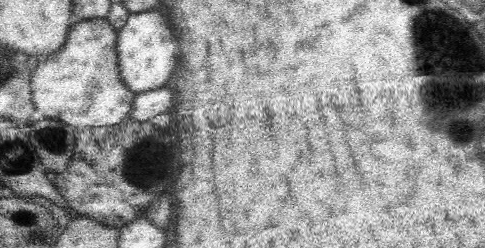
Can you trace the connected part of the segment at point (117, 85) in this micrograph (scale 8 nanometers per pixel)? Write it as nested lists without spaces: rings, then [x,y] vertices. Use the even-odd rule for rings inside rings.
[[[107,18],[80,19],[71,25],[61,53],[55,53],[45,63],[39,63],[31,76],[31,97],[35,109],[39,111],[38,115],[59,119],[67,125],[87,125],[87,129],[98,129],[99,125],[103,125],[103,129],[111,129],[111,125],[123,125],[122,122],[127,121],[127,115],[131,113],[135,93],[123,83],[120,76],[117,38],[118,31]]]

